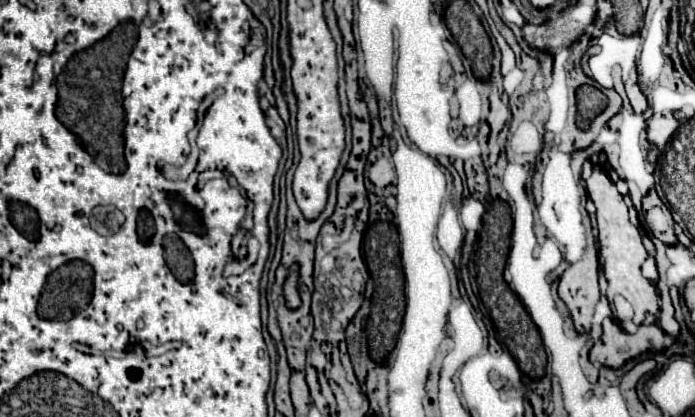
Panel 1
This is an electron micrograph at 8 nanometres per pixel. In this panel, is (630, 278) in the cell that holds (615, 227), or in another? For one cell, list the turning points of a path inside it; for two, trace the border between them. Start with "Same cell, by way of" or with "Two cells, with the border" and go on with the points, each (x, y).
Same cell, by way of (618, 253)

